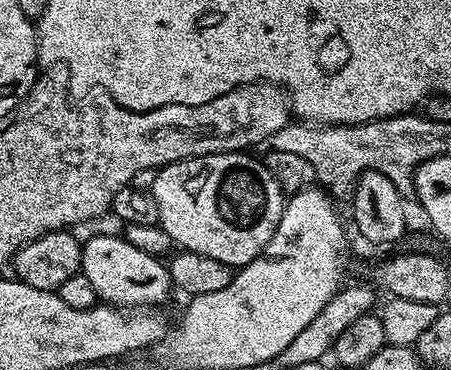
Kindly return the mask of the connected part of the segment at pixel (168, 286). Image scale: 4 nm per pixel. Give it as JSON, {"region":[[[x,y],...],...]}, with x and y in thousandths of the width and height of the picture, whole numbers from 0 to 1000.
{"region":[[[259,627],[222,632],[186,654],[180,670],[180,738],[202,757],[202,778],[211,778],[226,819],[262,832],[355,830],[375,784],[386,781],[384,759],[375,754],[373,716],[359,700],[299,670],[299,659]]]}

